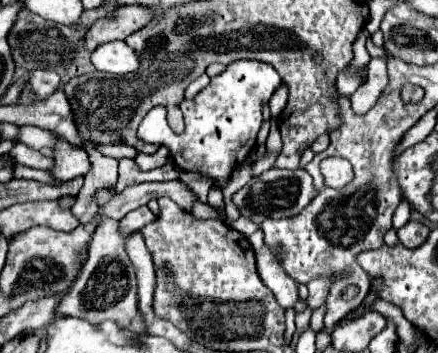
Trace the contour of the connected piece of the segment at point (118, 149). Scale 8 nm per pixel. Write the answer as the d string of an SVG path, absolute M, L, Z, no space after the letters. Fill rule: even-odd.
M102 144L98 150L110 158L136 158L138 154L136 148L130 148L128 144Z

